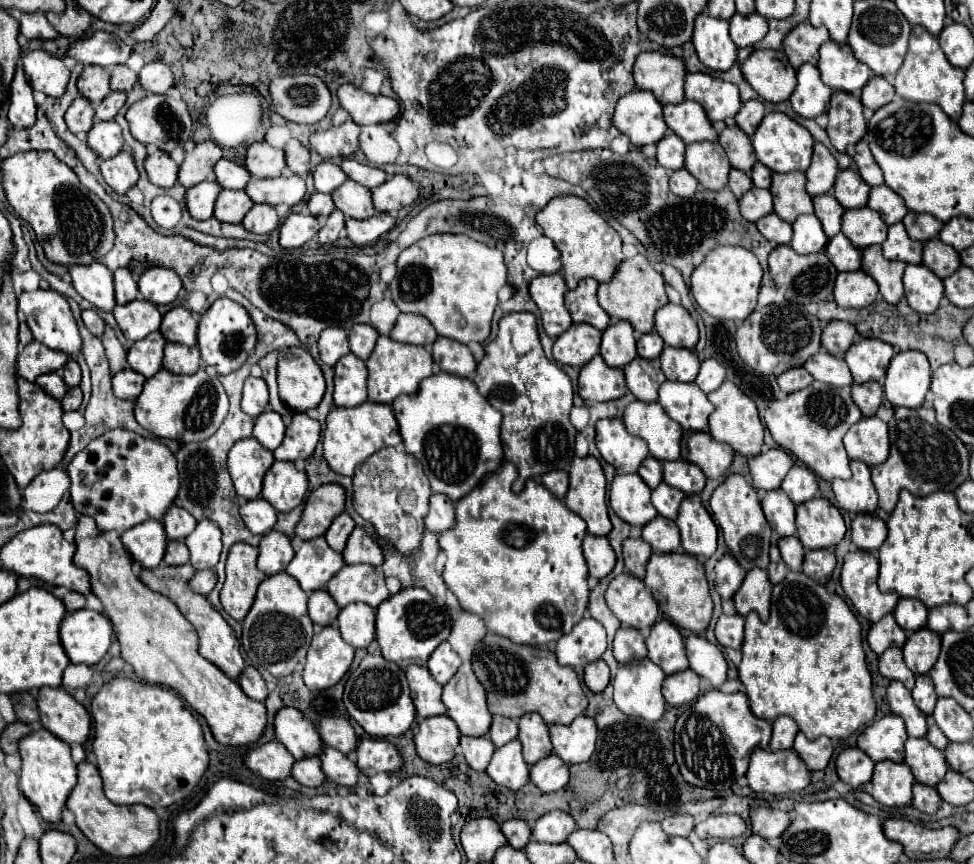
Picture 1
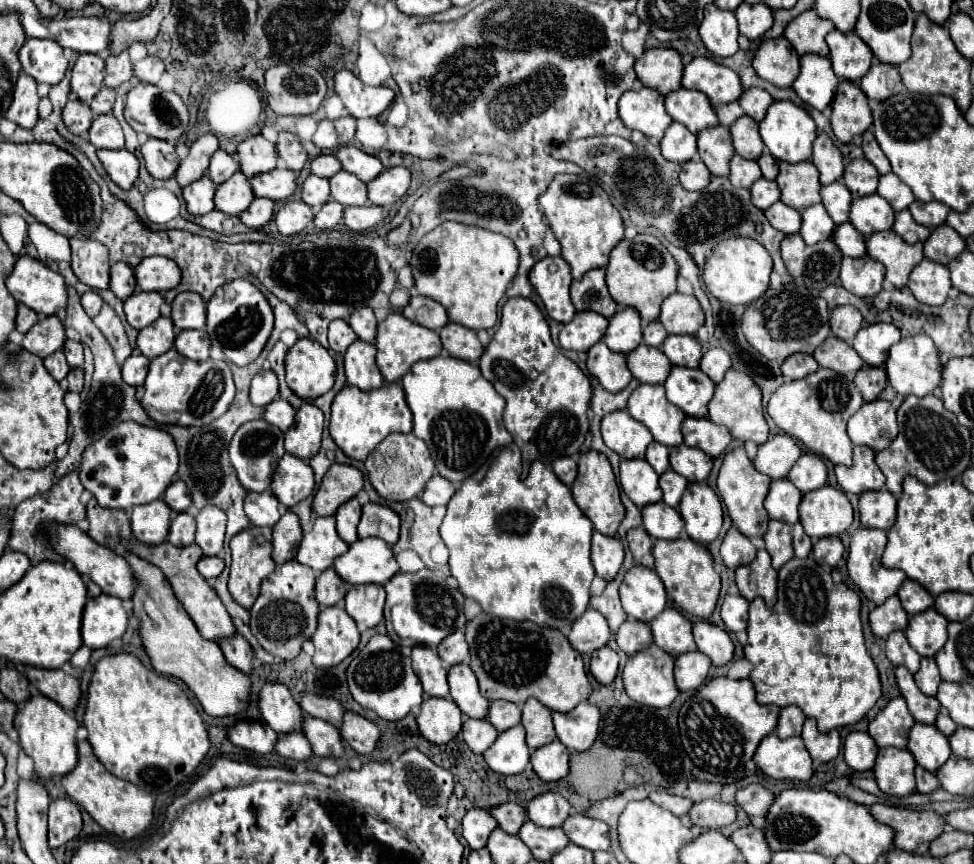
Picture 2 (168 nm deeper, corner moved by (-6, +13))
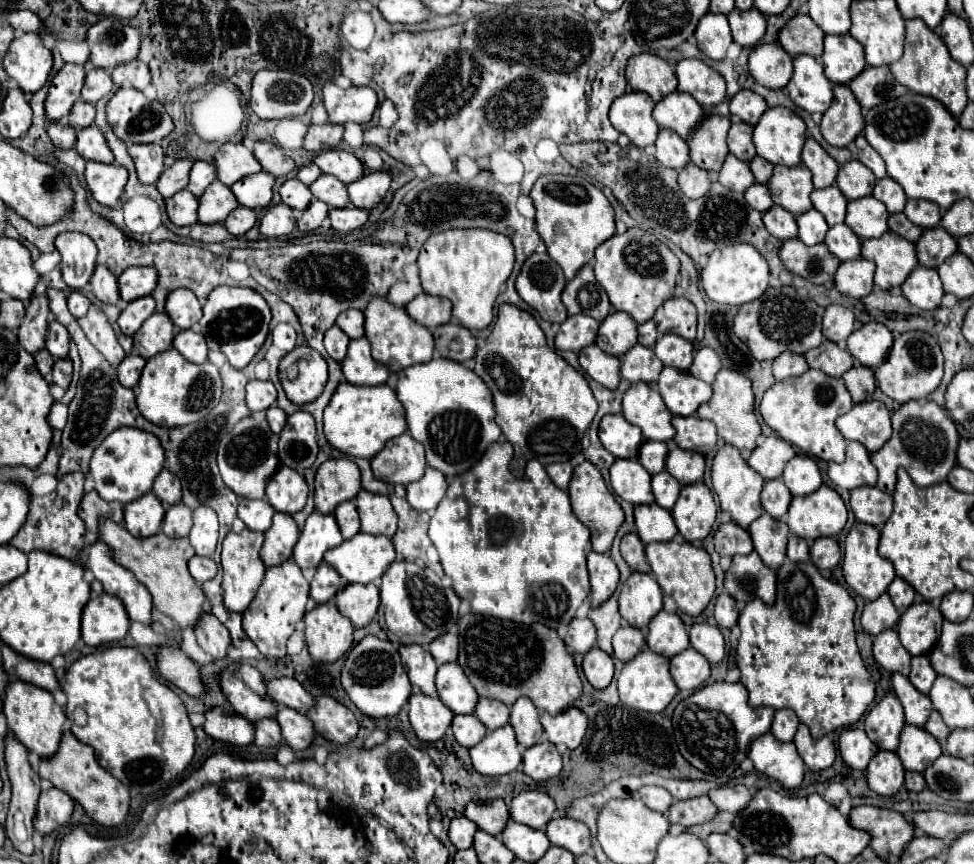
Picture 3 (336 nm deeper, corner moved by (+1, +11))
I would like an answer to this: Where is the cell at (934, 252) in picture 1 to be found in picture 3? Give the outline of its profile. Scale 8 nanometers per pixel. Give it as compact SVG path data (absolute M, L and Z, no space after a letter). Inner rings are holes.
M933 227L923 231L915 247L921 265L939 267L947 257L951 257L957 251L957 241L943 227Z

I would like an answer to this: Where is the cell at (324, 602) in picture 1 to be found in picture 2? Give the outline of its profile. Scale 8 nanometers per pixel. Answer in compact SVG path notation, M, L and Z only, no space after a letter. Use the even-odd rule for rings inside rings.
M328 569L320 573L316 579L316 601L324 607L332 607L338 601L342 601L346 595L346 583L336 575L334 569Z

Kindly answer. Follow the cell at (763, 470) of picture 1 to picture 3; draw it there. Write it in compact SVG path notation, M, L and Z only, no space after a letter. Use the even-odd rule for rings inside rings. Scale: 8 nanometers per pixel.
M771 435L771 437L765 437L755 447L755 451L751 453L747 463L769 481L769 479L781 477L781 473L785 469L785 463L793 455L795 455L795 451L793 451L793 447L787 441L783 441L781 437Z

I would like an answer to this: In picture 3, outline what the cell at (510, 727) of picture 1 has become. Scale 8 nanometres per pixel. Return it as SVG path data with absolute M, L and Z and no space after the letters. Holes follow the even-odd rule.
M481 697L477 707L475 707L475 715L479 717L479 721L487 727L487 729L499 729L509 721L509 707L501 701L493 701L493 699L485 699Z

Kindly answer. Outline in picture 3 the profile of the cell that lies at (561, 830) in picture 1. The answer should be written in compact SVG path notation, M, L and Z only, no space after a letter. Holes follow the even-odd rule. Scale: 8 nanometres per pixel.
M523 791L509 801L509 815L527 827L545 829L555 815L555 801L541 791Z

